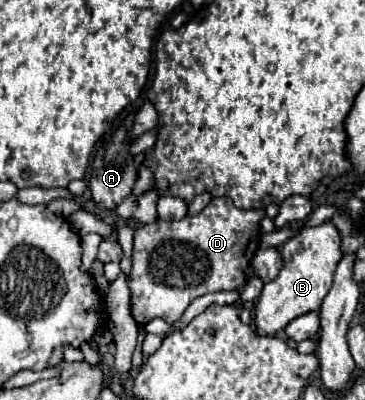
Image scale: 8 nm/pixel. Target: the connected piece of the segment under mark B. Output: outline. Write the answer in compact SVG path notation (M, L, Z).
M325 221L315 227L301 227L295 237L283 243L283 269L277 279L263 287L263 293L255 305L255 325L259 335L275 335L285 329L285 325L309 311L319 311L321 303L331 289L335 265L343 257L341 251L341 233Z

